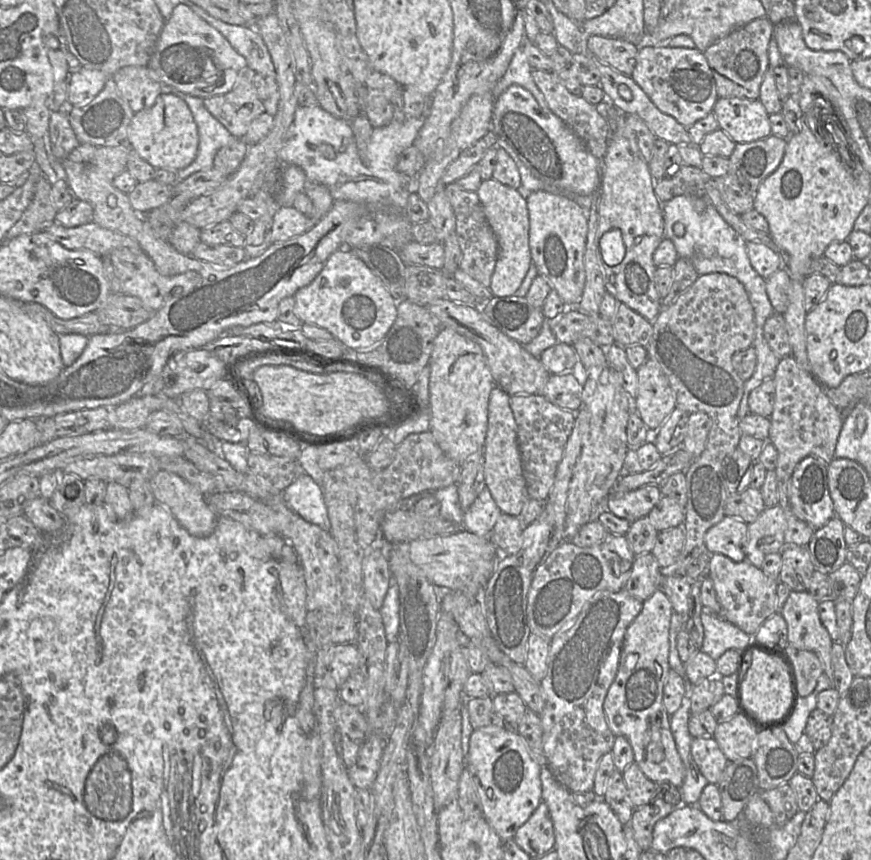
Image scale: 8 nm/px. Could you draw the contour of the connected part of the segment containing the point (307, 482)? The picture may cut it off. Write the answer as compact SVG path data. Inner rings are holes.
M300 472L282 492L282 499L306 521L330 531L331 522L324 500L322 485Z

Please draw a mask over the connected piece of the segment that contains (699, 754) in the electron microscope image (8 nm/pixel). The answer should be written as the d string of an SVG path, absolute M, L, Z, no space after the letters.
M713 736L693 738L691 755L707 781L718 784L729 761Z

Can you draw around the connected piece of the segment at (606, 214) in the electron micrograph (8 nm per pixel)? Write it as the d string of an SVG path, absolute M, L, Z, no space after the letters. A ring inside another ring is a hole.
M618 110L612 124L608 149L601 163L601 195L595 234L597 258L604 272L606 291L651 322L662 309L662 301L654 282L656 266L653 253L664 239L663 204L654 192L654 184L649 164L637 145L635 133L624 125L622 113ZM615 228L622 231L626 253L621 263L610 266L602 259L599 243L605 233Z

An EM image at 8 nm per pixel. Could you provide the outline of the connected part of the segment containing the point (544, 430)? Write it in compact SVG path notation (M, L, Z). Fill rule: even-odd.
M541 394L510 396L516 424L523 477L528 498L545 502L553 487L557 467L575 424L575 413L567 412L549 402Z

